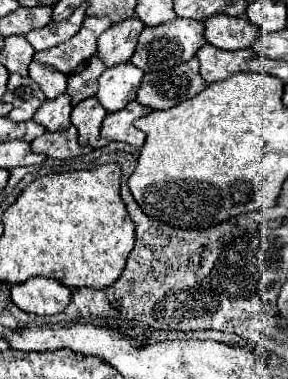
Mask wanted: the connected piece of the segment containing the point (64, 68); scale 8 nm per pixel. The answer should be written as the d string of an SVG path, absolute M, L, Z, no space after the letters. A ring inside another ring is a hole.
M85 18L81 30L67 42L51 48L51 50L43 50L43 52L35 52L33 60L35 62L43 62L47 66L53 66L55 70L63 72L63 74L71 74L75 72L75 68L91 58L97 52L97 38L111 26L111 22L107 18Z

